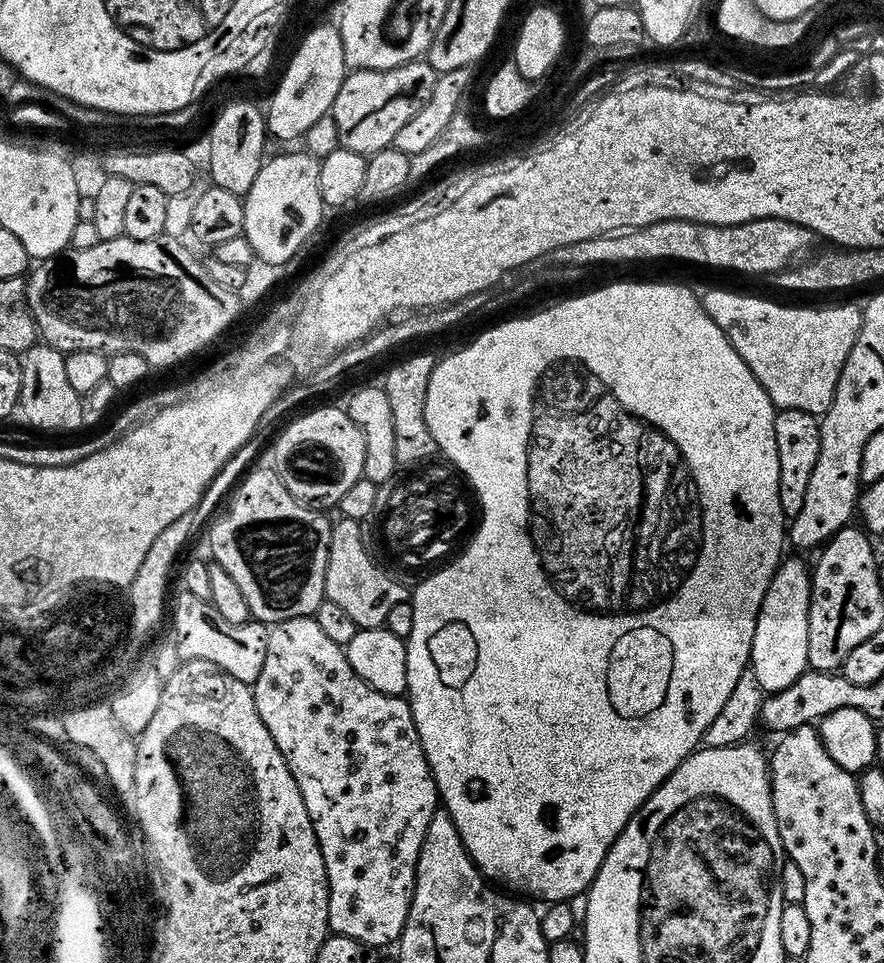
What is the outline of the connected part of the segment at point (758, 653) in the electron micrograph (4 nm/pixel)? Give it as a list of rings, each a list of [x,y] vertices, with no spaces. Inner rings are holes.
[[[796,556],[789,560],[788,557],[781,559],[758,610],[750,657],[750,667],[765,694],[786,690],[790,682],[798,682],[801,674],[809,671],[811,593],[812,573],[809,565],[804,565]]]

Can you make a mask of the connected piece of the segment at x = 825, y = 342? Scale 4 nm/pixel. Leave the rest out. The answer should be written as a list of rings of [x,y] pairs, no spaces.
[[[712,288],[708,293],[703,293],[702,303],[706,314],[710,314],[712,321],[724,331],[730,346],[734,346],[734,350],[738,350],[738,358],[742,358],[742,362],[746,362],[746,366],[750,366],[750,374],[754,374],[754,378],[758,378],[762,390],[766,390],[770,402],[776,405],[777,409],[802,410],[817,418],[823,417],[824,413],[830,410],[830,406],[834,402],[834,390],[838,386],[838,378],[842,374],[842,366],[846,366],[850,346],[854,346],[854,338],[860,329],[862,312],[859,307],[855,308],[852,304],[836,304],[833,308],[791,308],[788,304],[775,304],[772,300],[763,300],[760,296],[747,296],[744,292],[731,292],[728,288]]]

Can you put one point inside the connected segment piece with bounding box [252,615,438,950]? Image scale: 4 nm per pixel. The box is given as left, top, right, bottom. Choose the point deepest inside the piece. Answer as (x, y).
(355, 753)

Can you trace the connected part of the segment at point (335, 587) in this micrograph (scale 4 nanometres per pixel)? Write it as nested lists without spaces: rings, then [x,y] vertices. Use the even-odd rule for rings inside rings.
[[[343,518],[337,521],[332,524],[326,582],[324,583],[325,597],[346,614],[350,614],[350,618],[354,618],[357,629],[384,626],[390,610],[409,599],[409,589],[406,590],[398,581],[391,580],[372,561],[372,556],[364,549],[364,540],[360,537],[361,521]]]

